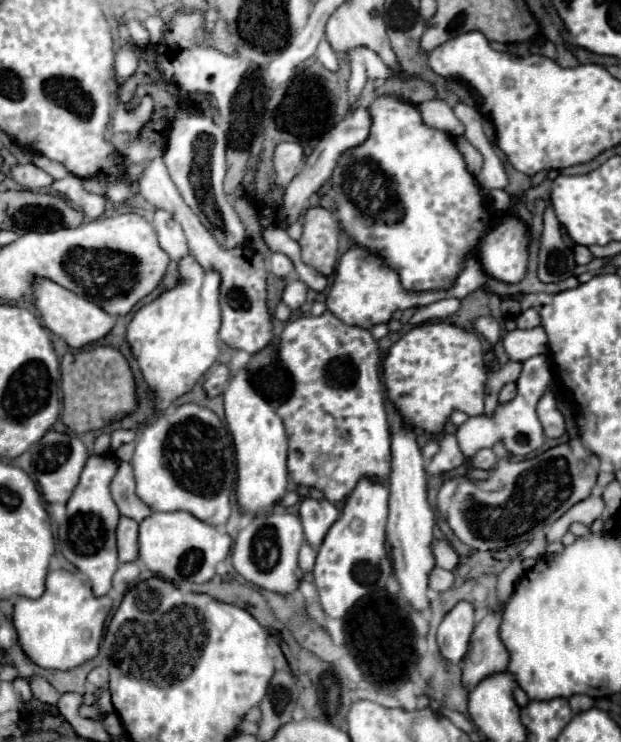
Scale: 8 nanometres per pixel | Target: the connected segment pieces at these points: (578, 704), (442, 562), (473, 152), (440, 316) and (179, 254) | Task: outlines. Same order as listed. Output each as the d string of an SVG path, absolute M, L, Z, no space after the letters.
M577 694L577 696L571 696L569 698L569 704L571 704L571 710L577 714L577 712L583 712L583 710L589 710L593 708L593 698L585 696L585 694Z
M435 540L433 544L433 552L435 552L435 560L437 560L437 566L445 568L445 570L455 570L457 564L459 564L459 554L455 552L455 548L445 542L445 540Z
M459 136L455 142L457 142L457 148L461 150L461 154L465 156L465 162L467 162L469 172L471 172L471 174L477 174L477 172L481 170L481 164L483 164L481 152L479 152L477 148L473 148L463 136Z
M443 298L443 300L437 300L437 302L425 306L425 310L417 310L411 316L409 322L413 326L419 326L419 324L425 324L425 322L445 320L445 318L453 316L457 310L459 310L459 300L457 298Z
M155 210L153 226L159 236L161 248L169 254L173 262L179 262L181 258L189 256L189 246L185 242L185 232L181 230L181 224L173 220L173 216L165 210Z

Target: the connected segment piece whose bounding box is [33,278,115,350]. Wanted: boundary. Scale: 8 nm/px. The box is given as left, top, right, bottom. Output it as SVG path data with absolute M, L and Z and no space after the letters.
M33 278L33 298L35 298L35 308L39 310L43 324L53 334L61 336L75 350L95 340L101 340L115 326L115 318L109 316L105 310L101 310L97 304L73 294L71 290L65 290L63 286L57 286L55 282L49 282L47 278Z

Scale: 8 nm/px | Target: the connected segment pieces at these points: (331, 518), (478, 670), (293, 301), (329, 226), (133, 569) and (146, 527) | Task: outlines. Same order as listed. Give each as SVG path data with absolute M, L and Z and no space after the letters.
M305 498L299 504L299 520L305 530L305 538L313 548L319 548L331 524L339 518L339 510L329 500Z
M489 610L489 614L473 630L467 658L463 658L463 686L477 686L485 674L507 670L509 654L499 638L499 624L501 612Z
M293 278L285 284L283 288L283 302L291 308L291 310L297 310L307 298L307 286L299 280L299 278Z
M311 206L303 216L303 234L299 238L301 260L323 276L331 276L337 268L339 224L333 212L321 206Z
M125 562L117 568L115 576L113 576L113 590L125 594L129 590L129 586L137 580L139 576L139 564L137 562Z
M153 512L139 522L139 562L153 574L169 582L207 582L215 576L215 566L231 550L231 538L221 528L197 520L189 512Z

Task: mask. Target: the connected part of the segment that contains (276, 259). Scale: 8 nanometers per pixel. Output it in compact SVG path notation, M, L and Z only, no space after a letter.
M277 252L277 254L271 254L271 272L273 272L277 278L287 280L287 278L291 278L291 276L295 274L295 266L293 266L293 262L289 260L289 256Z

